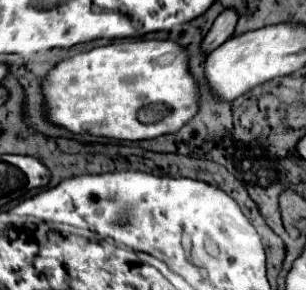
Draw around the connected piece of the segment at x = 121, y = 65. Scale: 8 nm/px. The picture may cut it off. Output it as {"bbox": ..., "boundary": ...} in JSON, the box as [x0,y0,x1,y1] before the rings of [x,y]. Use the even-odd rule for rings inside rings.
{"bbox":[43,39,199,139],"boundary":[[[141,39],[141,41],[123,41],[105,47],[91,49],[87,53],[79,53],[71,59],[55,65],[49,75],[43,79],[43,95],[47,103],[47,119],[55,125],[69,129],[71,133],[91,133],[97,137],[109,139],[153,139],[165,133],[177,133],[193,115],[199,111],[199,83],[193,79],[189,69],[189,53],[177,41],[157,41],[157,39]],[[145,105],[165,105],[171,109],[167,117],[155,123],[139,121],[139,109]]]}

